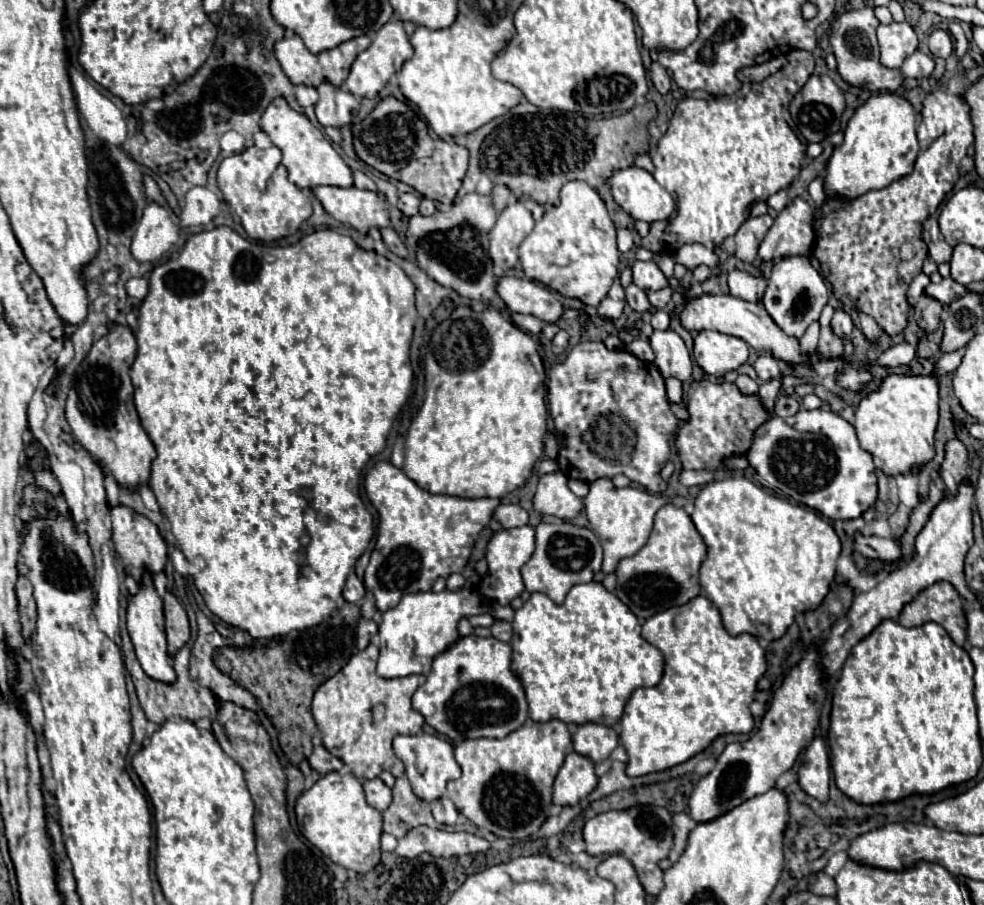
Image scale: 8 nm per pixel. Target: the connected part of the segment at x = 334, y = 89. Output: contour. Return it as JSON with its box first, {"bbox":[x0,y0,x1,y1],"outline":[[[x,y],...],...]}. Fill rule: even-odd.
{"bbox":[316,82,360,126],"outline":[[[322,82],[316,90],[320,94],[316,104],[316,118],[322,126],[344,126],[352,120],[352,110],[360,106],[356,98],[350,98],[352,94],[330,82]]]}

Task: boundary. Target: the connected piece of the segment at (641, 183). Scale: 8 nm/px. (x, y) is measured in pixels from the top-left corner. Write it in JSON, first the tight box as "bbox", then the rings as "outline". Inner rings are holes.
{"bbox":[612,166,676,222],"outline":[[[630,166],[618,170],[612,178],[614,200],[634,218],[644,222],[666,220],[676,208],[674,198],[642,168]]]}

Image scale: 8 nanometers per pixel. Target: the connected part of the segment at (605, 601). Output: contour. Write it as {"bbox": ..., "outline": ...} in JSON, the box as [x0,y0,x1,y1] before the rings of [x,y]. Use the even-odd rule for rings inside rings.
{"bbox":[512,582,664,726],"outline":[[[600,582],[572,586],[562,604],[554,604],[546,594],[534,592],[524,602],[524,606],[516,610],[512,628],[512,668],[524,684],[528,716],[534,722],[548,722],[558,718],[568,724],[598,722],[614,726],[620,720],[632,692],[642,686],[656,686],[664,674],[662,652],[642,638],[638,618],[624,602],[618,600],[616,594],[608,592]]]}

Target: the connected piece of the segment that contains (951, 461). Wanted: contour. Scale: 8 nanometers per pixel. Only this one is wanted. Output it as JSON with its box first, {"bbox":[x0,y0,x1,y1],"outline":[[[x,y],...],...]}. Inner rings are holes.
{"bbox":[940,440,968,494],"outline":[[[960,440],[946,444],[946,458],[940,466],[940,476],[946,484],[948,494],[956,494],[958,486],[968,478],[968,450]]]}

